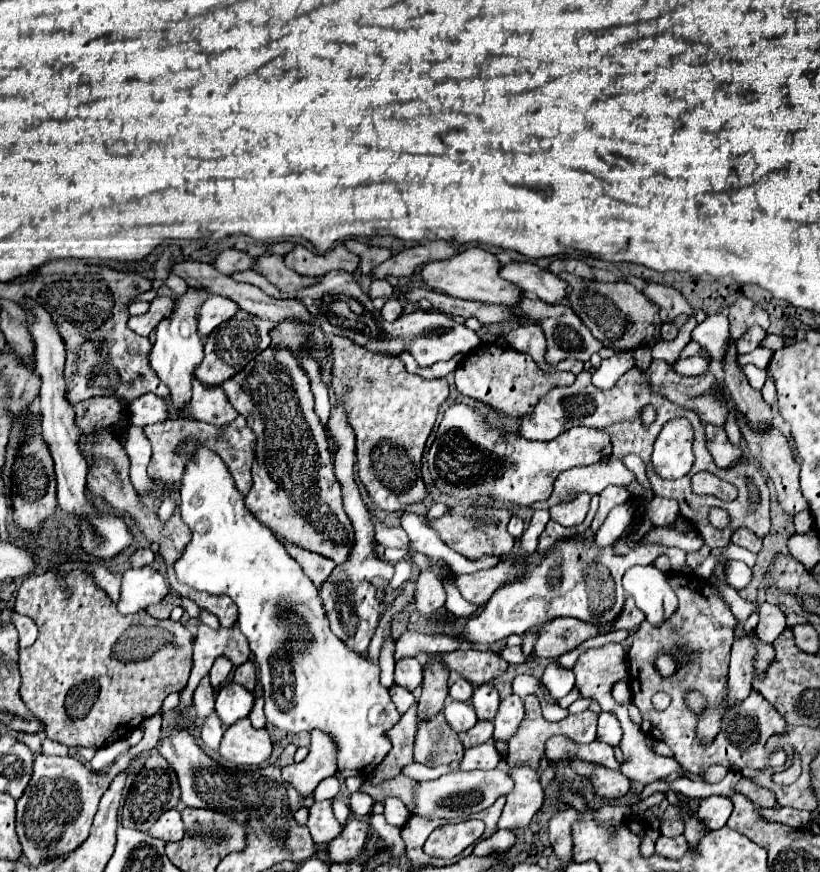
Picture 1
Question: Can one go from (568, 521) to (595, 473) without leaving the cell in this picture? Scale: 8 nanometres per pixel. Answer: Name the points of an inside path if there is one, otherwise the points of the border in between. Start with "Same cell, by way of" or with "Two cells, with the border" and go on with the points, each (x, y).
Two cells, with the border (572, 497), (579, 496), (582, 493), (588, 493), (592, 496)

